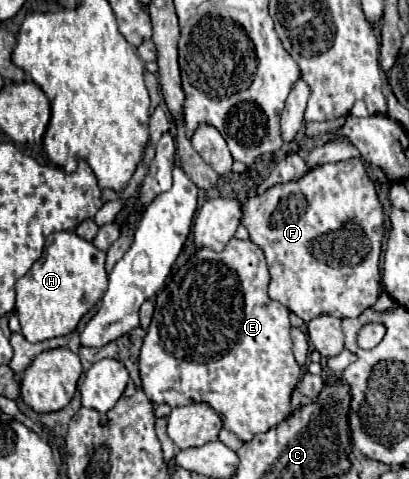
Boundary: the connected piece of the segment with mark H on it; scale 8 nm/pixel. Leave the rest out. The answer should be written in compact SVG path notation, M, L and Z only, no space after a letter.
M60 232L54 238L40 260L32 264L30 272L16 282L16 314L28 342L36 344L64 336L78 326L80 318L96 306L108 288L104 258L106 254L102 250L74 232Z

